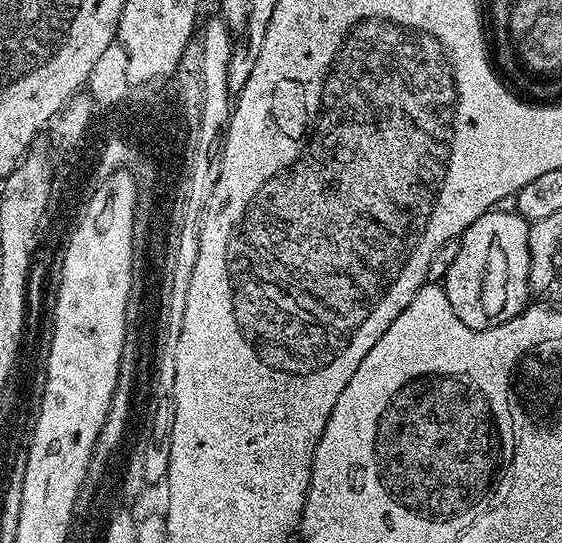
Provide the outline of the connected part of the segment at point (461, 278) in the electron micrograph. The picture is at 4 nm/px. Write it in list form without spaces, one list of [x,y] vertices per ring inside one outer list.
[[[494,209],[486,215],[481,215],[460,235],[459,254],[456,255],[455,261],[451,261],[451,269],[447,269],[443,280],[443,286],[447,293],[447,301],[451,301],[451,309],[455,309],[455,317],[459,317],[459,321],[463,321],[463,325],[467,325],[476,331],[479,329],[491,329],[493,325],[503,321],[511,321],[511,317],[515,317],[519,312],[524,311],[531,303],[531,288],[529,286],[529,229],[531,223],[530,220],[517,214],[516,210],[501,210],[505,209]]]

